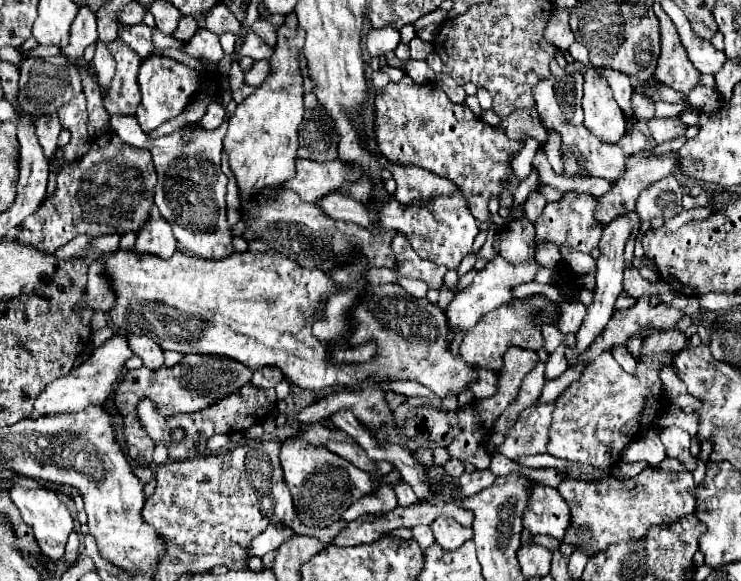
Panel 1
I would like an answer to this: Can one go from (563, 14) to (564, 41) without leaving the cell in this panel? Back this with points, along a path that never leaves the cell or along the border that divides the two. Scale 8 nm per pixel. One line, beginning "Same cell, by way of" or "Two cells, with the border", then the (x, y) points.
Same cell, by way of (559, 29)

